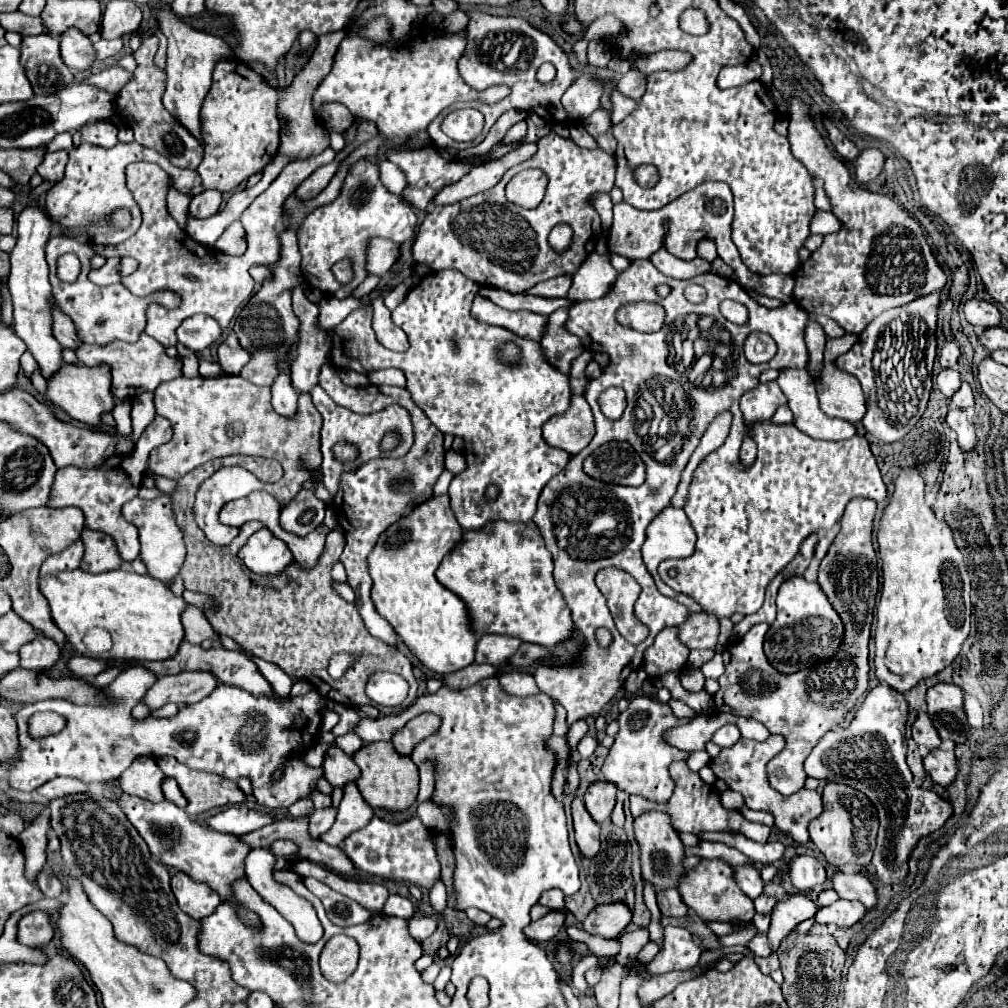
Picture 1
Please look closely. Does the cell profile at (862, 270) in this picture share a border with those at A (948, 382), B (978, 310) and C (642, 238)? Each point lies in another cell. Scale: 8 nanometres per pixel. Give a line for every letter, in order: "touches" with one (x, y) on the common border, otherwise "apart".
A: apart
B: apart
C: touches (793, 287)

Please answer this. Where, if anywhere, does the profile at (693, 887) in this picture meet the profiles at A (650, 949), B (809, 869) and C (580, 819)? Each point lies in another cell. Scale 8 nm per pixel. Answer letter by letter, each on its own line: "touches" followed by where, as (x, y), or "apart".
A: apart
B: apart
C: apart

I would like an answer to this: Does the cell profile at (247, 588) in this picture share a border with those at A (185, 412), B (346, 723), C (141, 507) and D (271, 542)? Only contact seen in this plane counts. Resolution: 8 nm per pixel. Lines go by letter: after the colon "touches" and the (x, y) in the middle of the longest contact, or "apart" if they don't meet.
A: touches (243, 466)
B: touches (342, 704)
C: touches (180, 530)
D: touches (268, 574)

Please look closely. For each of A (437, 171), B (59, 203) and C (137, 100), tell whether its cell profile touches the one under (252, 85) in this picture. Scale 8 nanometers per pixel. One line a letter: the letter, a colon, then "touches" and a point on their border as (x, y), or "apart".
A: apart
B: touches (200, 178)
C: touches (201, 158)

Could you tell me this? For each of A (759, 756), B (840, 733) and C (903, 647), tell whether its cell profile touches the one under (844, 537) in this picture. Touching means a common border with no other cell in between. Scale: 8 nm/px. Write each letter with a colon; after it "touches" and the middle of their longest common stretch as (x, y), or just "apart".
A: touches (769, 760)
B: touches (814, 746)
C: touches (875, 607)

